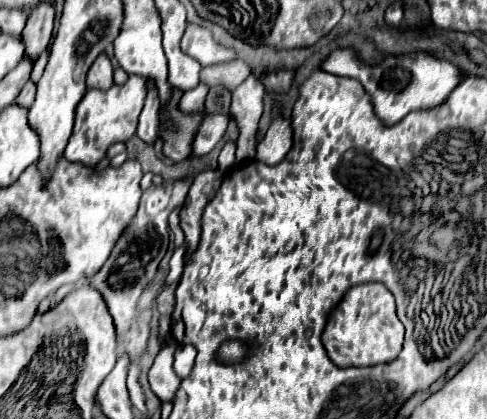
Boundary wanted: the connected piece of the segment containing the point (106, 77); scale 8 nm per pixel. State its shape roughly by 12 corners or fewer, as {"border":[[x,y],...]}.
{"border":[[98,56],[86,76],[86,88],[112,86],[112,64]]}

